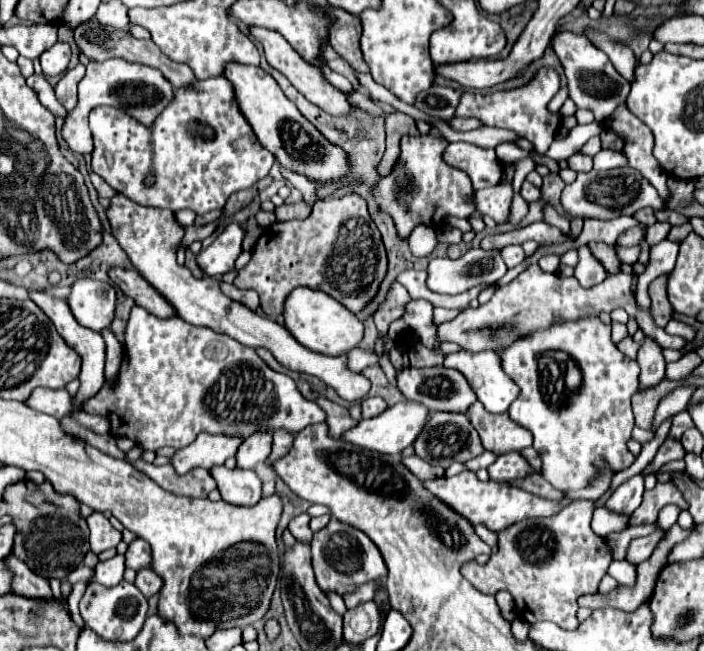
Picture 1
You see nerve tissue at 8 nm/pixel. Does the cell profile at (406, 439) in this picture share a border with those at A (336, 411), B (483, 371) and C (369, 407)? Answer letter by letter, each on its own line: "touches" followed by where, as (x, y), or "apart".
A: touches (349, 429)
B: apart
C: touches (375, 416)

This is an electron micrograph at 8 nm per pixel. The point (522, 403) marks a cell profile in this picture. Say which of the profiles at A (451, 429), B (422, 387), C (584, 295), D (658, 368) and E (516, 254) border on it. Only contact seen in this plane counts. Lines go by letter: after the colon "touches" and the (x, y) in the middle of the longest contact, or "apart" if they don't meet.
A: apart
B: apart
C: touches (545, 327)
D: touches (639, 373)
E: apart

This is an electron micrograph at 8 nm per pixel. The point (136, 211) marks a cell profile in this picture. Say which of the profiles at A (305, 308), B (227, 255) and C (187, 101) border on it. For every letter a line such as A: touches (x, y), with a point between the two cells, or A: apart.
A: touches (309, 348)
B: touches (212, 277)
C: touches (142, 204)

